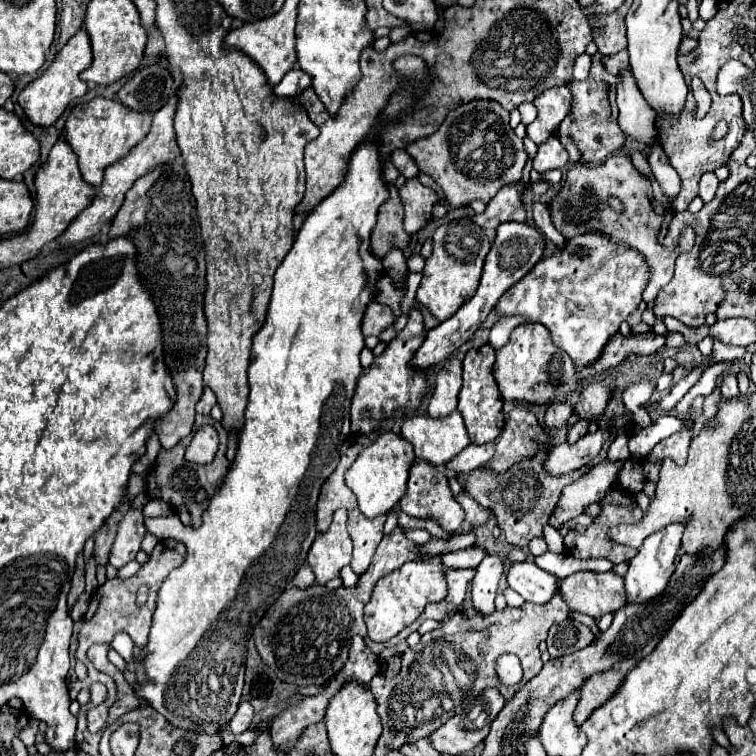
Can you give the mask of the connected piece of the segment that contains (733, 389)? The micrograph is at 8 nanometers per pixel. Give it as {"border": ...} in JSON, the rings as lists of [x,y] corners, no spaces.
{"border":[[[727,374],[723,378],[723,384],[721,384],[721,394],[723,398],[737,398],[739,396],[739,388],[737,388],[737,378],[733,374]]]}

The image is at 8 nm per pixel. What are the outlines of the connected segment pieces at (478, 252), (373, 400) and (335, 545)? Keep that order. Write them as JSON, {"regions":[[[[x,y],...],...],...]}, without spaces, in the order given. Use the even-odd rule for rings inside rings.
{"regions":[[[[465,216],[459,220],[443,222],[433,234],[433,252],[425,260],[423,280],[417,288],[417,302],[429,308],[429,312],[439,322],[451,318],[461,304],[473,298],[481,280],[481,270],[489,248],[491,244],[485,236],[485,230],[477,226],[471,218]]],[[[419,310],[409,312],[409,322],[407,326],[397,334],[393,342],[387,344],[385,352],[381,356],[375,356],[373,364],[369,368],[363,368],[355,394],[351,398],[351,430],[357,434],[369,434],[375,430],[375,424],[379,424],[381,418],[391,416],[397,408],[409,406],[409,408],[419,408],[421,398],[427,392],[427,382],[425,382],[425,372],[417,372],[409,366],[417,346],[425,340],[423,332],[423,316]]],[[[339,508],[329,530],[315,538],[307,562],[321,586],[331,578],[339,578],[339,570],[351,562],[351,536],[347,532],[345,508]]]]}

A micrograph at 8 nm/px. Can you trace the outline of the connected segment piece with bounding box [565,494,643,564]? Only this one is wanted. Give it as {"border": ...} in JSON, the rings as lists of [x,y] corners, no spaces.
{"border":[[[611,496],[601,502],[603,512],[597,516],[597,520],[587,528],[585,534],[569,532],[565,536],[565,550],[573,558],[607,558],[615,564],[631,560],[637,550],[625,548],[613,540],[609,540],[609,530],[617,524],[637,524],[643,518],[643,512],[639,506],[629,506],[629,510],[619,510],[619,506],[611,504]]]}

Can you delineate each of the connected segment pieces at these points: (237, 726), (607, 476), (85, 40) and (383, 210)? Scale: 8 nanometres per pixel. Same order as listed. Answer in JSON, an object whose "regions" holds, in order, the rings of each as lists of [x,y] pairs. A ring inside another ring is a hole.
{"regions":[[[[241,700],[233,720],[229,722],[229,728],[233,734],[241,734],[251,728],[251,722],[253,722],[253,706],[247,700]]],[[[607,460],[599,462],[587,474],[583,474],[579,480],[565,486],[565,490],[559,498],[559,504],[553,512],[553,516],[549,518],[551,526],[561,530],[565,522],[585,514],[585,508],[589,504],[599,502],[601,498],[605,498],[605,494],[613,486],[621,466],[623,466],[623,462],[617,462],[617,464],[607,462]]],[[[79,30],[57,54],[57,58],[53,60],[53,64],[47,68],[45,74],[41,74],[39,78],[35,78],[33,82],[29,82],[23,92],[19,94],[17,102],[19,106],[25,110],[27,118],[35,124],[35,126],[51,126],[55,124],[55,120],[65,112],[65,108],[75,100],[81,98],[87,92],[87,84],[79,78],[79,74],[91,64],[91,48],[89,48],[89,36]]],[[[393,184],[387,186],[389,198],[379,208],[377,224],[371,232],[371,250],[377,258],[383,258],[391,246],[405,248],[409,244],[409,234],[403,230],[403,206]]]]}

